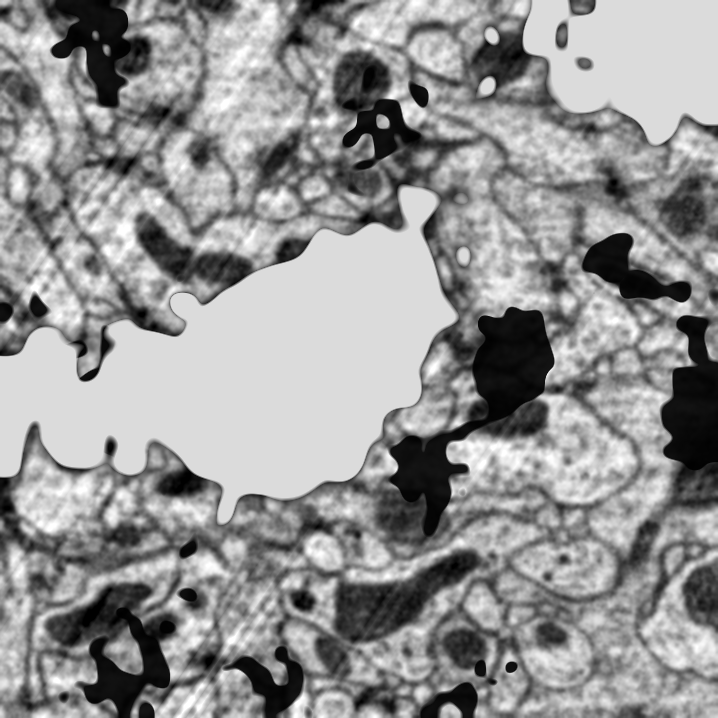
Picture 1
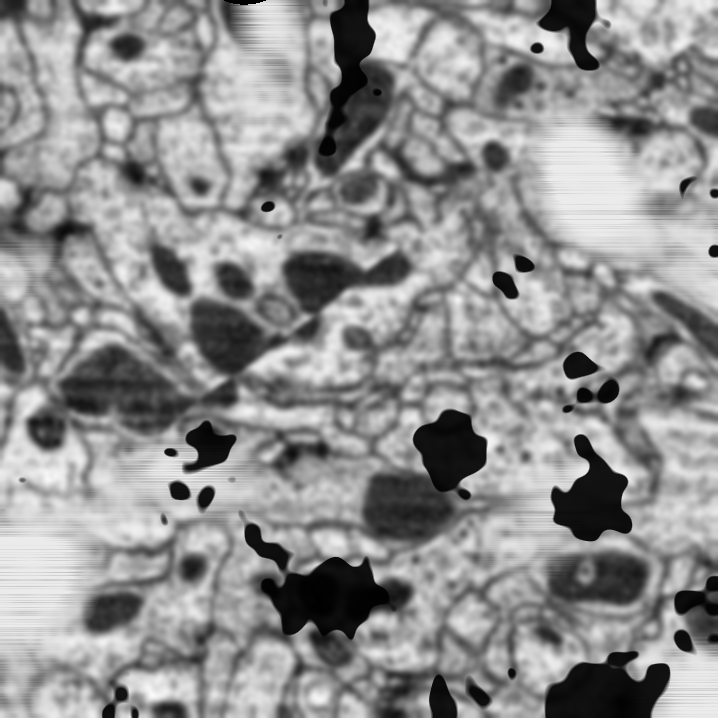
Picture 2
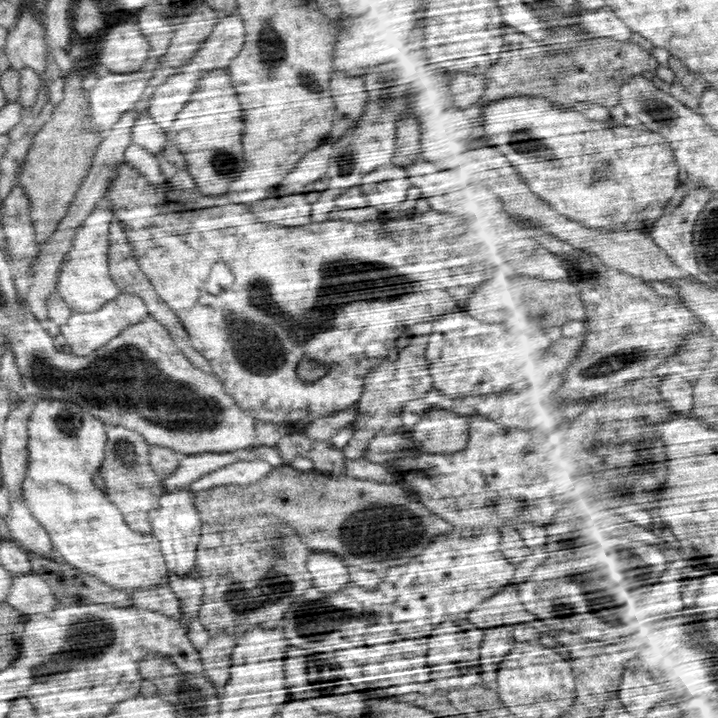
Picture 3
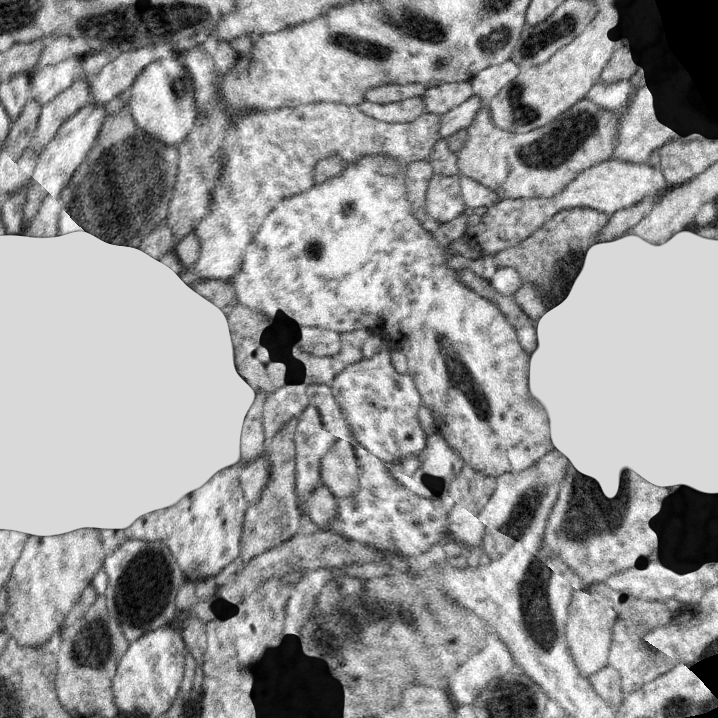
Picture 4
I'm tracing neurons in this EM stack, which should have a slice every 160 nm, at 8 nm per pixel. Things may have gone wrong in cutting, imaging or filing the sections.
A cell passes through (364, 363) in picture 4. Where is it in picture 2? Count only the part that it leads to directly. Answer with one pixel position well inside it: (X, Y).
(480, 331)

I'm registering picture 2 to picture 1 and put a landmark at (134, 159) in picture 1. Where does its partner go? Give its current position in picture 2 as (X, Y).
(136, 153)

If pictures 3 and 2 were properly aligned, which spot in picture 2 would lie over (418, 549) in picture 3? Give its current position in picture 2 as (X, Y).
(431, 526)

